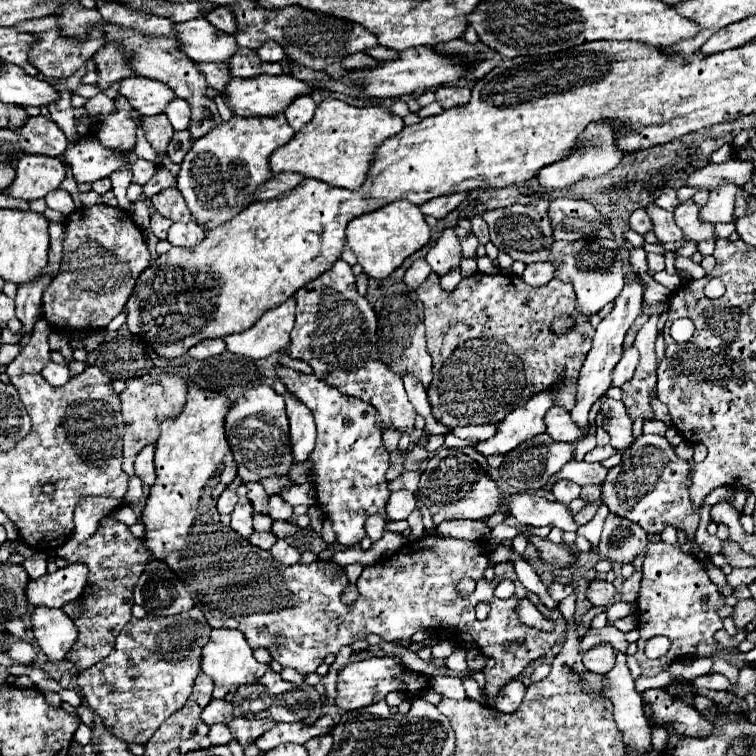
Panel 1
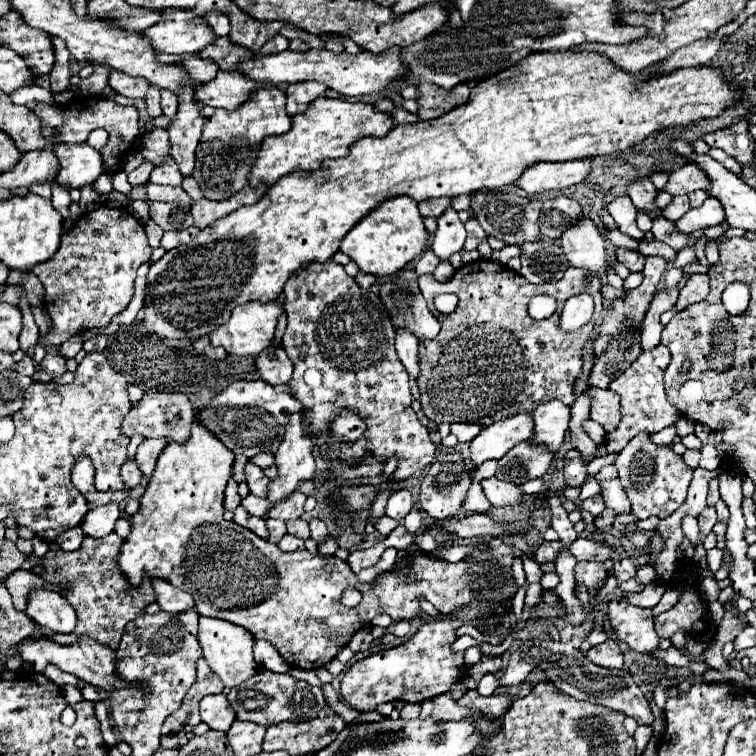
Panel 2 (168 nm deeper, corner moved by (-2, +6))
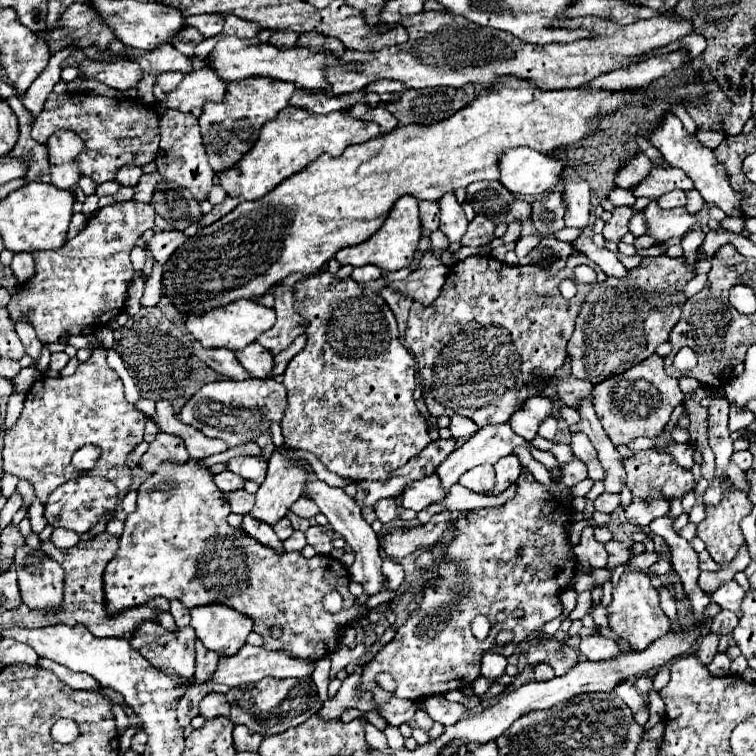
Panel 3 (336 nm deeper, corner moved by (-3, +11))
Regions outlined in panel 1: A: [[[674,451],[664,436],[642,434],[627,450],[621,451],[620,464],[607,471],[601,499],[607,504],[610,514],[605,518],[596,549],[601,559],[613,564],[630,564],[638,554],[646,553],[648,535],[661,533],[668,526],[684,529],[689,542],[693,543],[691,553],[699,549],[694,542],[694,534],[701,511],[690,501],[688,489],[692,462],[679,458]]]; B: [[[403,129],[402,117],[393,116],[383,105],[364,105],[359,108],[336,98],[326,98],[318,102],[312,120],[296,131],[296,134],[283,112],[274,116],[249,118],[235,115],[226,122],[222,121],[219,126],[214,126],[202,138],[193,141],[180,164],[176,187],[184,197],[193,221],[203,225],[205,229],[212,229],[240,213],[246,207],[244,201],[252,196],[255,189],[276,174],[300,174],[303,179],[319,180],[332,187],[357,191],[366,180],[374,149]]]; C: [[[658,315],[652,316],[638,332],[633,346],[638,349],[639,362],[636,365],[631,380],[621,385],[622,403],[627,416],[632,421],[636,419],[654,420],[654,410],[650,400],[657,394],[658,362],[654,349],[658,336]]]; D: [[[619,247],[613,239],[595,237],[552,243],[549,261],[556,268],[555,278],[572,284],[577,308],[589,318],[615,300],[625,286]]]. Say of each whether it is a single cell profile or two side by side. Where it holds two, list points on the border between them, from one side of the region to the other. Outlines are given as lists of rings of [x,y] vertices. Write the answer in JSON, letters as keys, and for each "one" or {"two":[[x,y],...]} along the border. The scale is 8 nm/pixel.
{"A":{"two":[[610,512],[617,513],[637,523],[648,534]]},"B":{"two":[[294,134],[269,156],[269,169],[273,174]]},"C":"one","D":"one"}

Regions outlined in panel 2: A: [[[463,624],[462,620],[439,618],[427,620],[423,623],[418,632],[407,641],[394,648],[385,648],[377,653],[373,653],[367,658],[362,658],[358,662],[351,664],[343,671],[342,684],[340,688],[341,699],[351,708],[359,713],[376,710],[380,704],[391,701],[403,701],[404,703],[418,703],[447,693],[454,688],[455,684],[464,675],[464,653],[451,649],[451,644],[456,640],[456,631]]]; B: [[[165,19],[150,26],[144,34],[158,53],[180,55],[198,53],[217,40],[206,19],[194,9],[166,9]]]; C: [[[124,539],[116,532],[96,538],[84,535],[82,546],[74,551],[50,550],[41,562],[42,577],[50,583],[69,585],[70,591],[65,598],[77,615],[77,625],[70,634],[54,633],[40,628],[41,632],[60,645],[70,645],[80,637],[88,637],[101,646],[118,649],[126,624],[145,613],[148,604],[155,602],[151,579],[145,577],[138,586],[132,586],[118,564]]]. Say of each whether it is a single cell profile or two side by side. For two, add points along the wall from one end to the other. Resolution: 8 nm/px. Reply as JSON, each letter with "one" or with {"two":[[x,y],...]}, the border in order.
{"A":"one","B":"one","C":"one"}

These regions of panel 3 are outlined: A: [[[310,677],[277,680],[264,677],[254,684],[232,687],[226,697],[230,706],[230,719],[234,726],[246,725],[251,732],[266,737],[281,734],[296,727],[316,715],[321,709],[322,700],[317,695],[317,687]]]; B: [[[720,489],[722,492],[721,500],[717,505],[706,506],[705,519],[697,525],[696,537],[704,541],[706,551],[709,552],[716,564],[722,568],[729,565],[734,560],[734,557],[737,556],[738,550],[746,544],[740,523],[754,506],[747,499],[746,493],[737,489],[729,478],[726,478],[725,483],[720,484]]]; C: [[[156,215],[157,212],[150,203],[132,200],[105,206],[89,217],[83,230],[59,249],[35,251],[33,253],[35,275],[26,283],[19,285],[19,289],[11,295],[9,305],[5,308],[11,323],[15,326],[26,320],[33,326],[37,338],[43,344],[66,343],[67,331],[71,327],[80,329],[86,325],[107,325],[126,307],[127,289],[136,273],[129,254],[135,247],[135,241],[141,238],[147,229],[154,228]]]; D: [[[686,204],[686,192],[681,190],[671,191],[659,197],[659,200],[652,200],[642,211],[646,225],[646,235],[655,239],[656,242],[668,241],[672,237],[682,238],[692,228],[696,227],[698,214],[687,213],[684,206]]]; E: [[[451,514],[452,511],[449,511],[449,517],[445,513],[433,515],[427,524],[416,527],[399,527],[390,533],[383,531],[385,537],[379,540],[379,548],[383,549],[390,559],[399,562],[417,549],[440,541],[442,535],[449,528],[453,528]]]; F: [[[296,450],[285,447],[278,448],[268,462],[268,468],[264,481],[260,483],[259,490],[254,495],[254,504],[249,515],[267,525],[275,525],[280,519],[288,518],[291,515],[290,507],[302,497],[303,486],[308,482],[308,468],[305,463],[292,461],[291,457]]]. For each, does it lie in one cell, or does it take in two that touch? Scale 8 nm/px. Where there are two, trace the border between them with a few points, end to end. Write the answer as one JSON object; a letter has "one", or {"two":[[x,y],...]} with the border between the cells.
{"A":"one","B":"one","C":"one","D":{"two":[[656,200],[655,202],[664,209],[676,206],[683,207]]},"E":"one","F":"one"}

